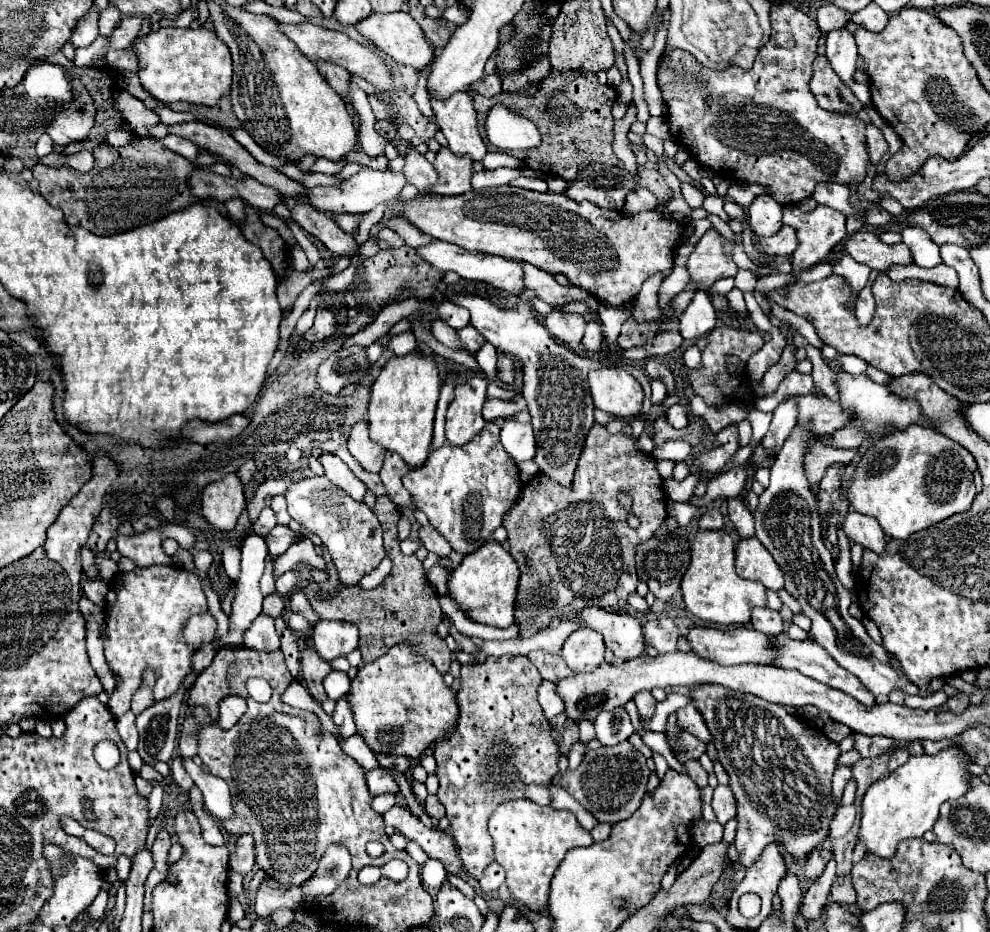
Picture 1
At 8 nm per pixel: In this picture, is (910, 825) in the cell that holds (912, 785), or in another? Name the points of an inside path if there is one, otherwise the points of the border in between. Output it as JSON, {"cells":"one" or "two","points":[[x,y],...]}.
{"cells":"one","points":[[915,805]]}

